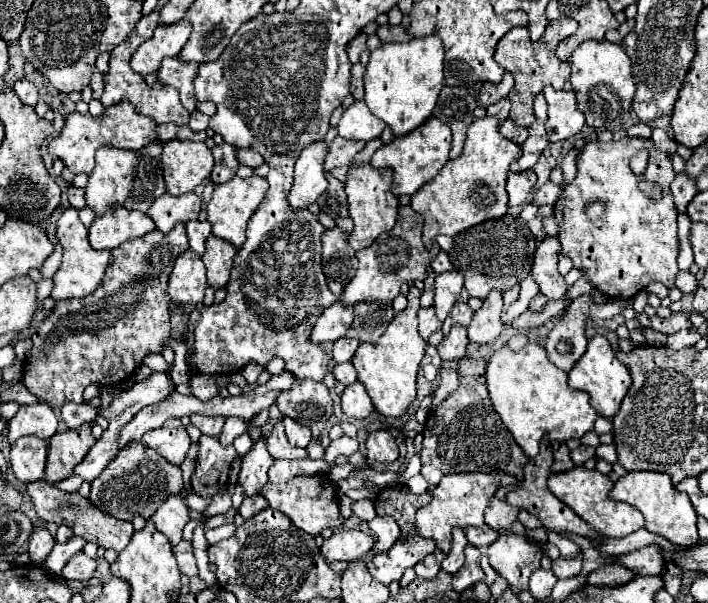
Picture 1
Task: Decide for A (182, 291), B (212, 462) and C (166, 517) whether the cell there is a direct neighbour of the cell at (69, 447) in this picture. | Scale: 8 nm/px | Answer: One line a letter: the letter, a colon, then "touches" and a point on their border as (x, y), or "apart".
A: apart
B: apart
C: apart

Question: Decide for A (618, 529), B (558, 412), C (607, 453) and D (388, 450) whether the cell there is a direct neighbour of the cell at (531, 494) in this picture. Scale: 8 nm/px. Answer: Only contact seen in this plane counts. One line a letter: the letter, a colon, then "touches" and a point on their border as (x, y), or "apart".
A: touches (570, 508)
B: touches (539, 443)
C: apart
D: apart

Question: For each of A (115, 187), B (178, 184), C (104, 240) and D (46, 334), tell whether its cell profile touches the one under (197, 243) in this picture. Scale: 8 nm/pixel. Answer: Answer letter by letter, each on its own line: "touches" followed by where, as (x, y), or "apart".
A: apart
B: apart
C: apart
D: touches (186, 235)

